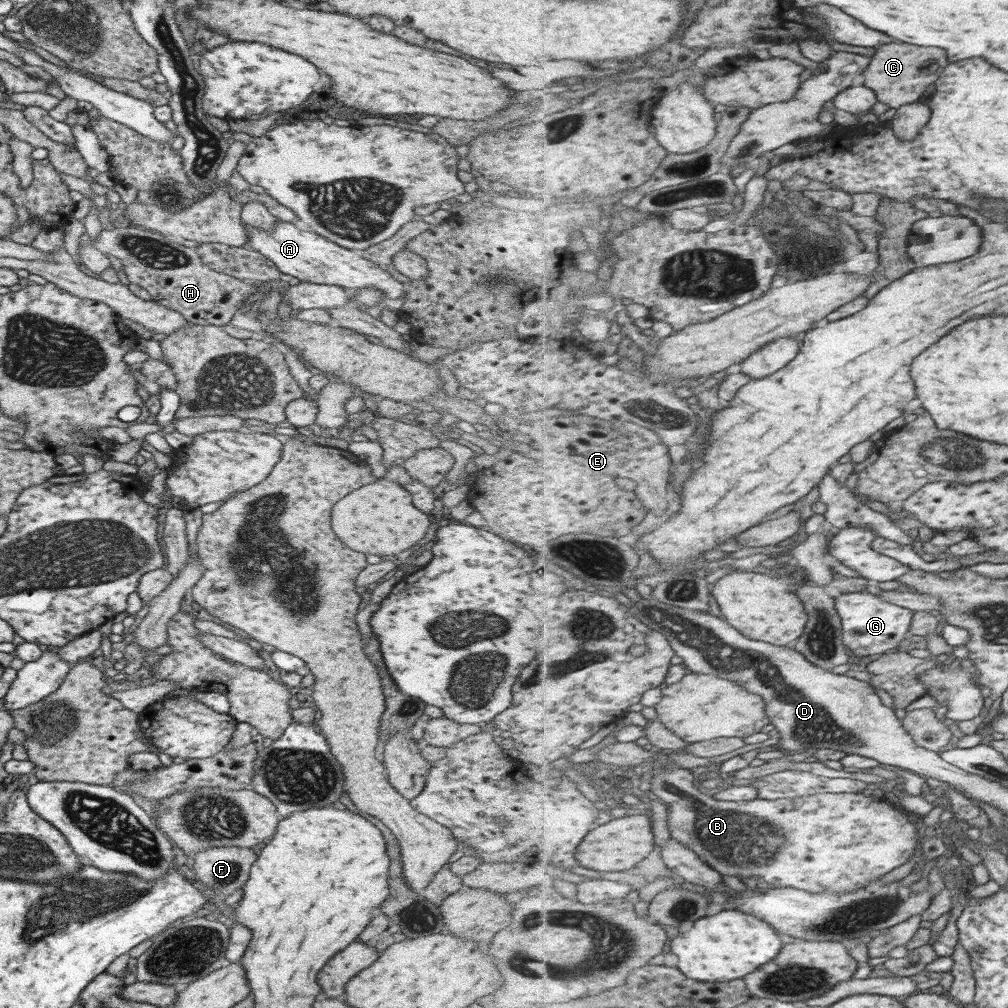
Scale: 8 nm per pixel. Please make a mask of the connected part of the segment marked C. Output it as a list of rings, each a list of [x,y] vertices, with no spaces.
[[[895,41],[876,48],[871,57],[869,66],[862,74],[864,85],[876,92],[879,102],[895,109],[924,100],[927,90],[931,90],[931,86],[935,86],[935,82],[939,82],[939,78],[943,78],[943,68],[949,64],[945,50],[927,50],[921,46],[899,44]]]

